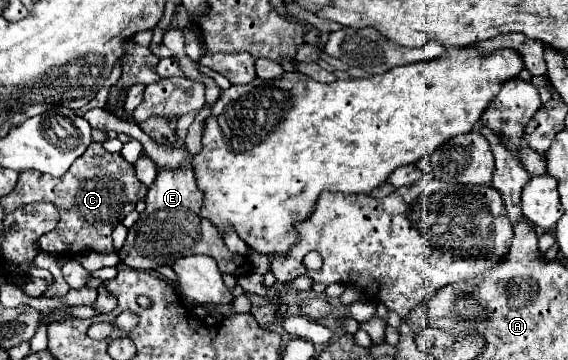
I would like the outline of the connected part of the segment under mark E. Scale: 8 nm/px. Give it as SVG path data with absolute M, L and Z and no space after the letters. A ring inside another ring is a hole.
M182 161L178 169L156 167L156 179L146 195L146 217L140 217L136 225L128 231L126 245L128 255L124 265L142 271L154 271L158 265L172 265L176 259L186 255L208 255L216 259L218 269L230 275L248 275L252 265L246 257L230 253L222 241L222 233L210 225L208 219L200 217L202 191L196 187L196 177L190 161Z

